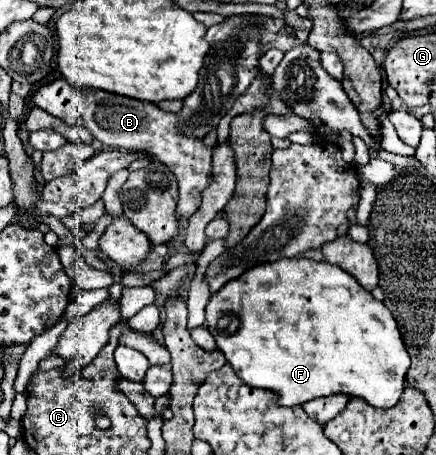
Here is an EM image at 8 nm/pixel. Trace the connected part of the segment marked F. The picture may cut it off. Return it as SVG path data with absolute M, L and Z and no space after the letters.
M279 258L271 264L255 266L209 298L205 318L217 348L225 354L235 374L249 386L277 392L281 406L297 406L339 392L359 396L377 408L391 408L399 402L405 388L411 358L395 318L351 274L333 264L307 258Z

